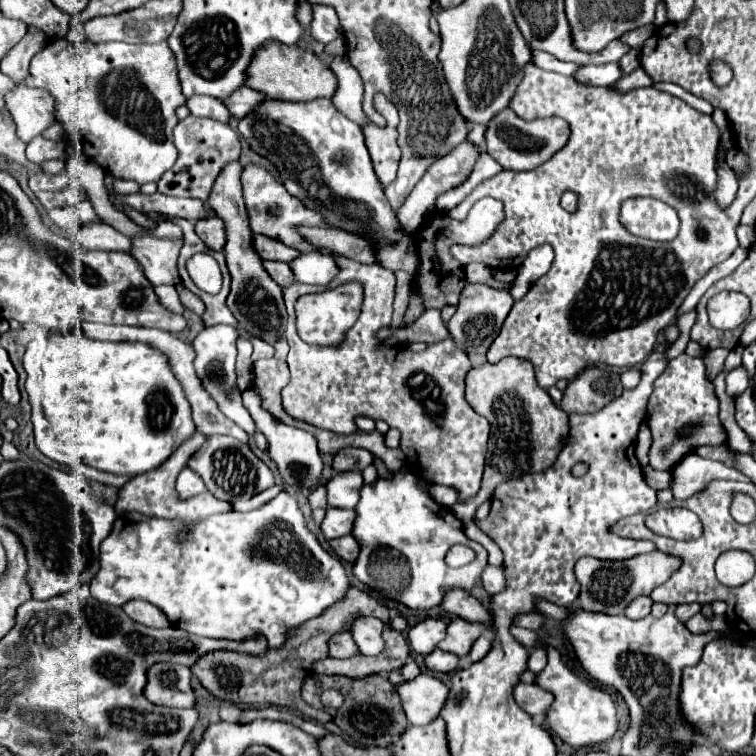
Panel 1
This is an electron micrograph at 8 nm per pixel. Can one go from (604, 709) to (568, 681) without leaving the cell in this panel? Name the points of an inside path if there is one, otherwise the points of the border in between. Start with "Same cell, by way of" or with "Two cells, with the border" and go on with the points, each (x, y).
Same cell, by way of (586, 695)

